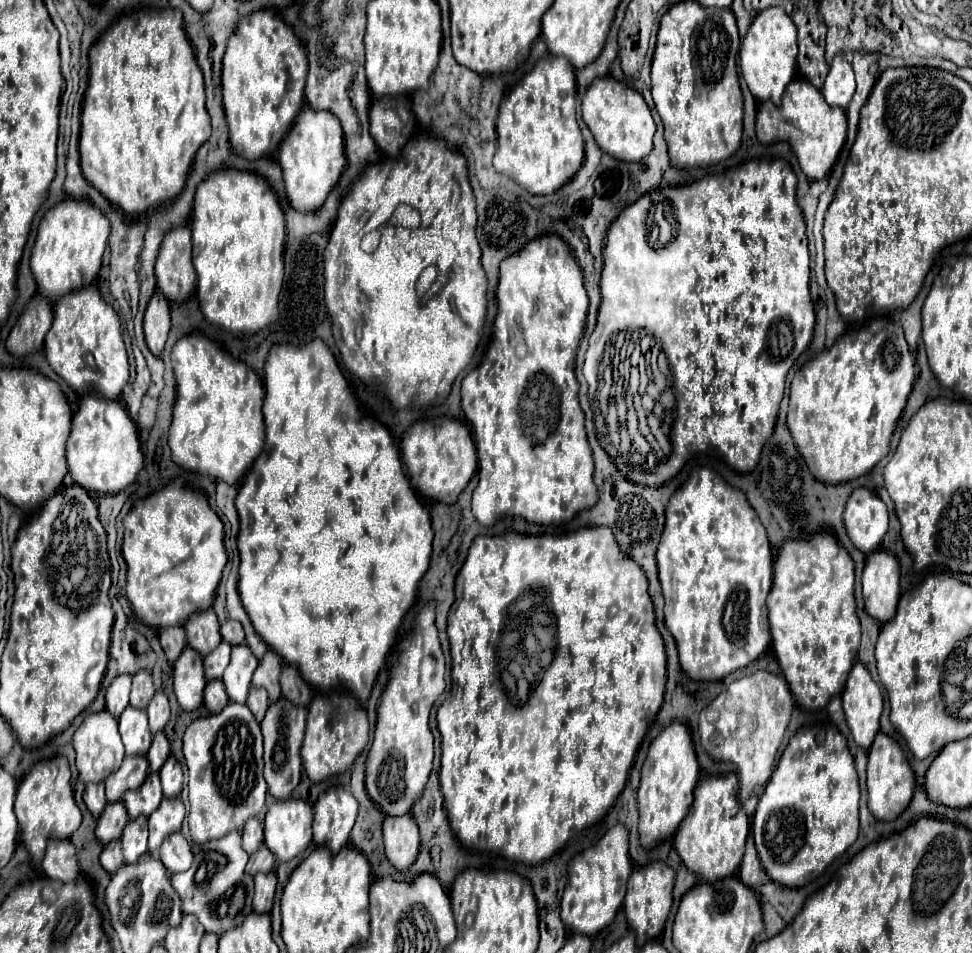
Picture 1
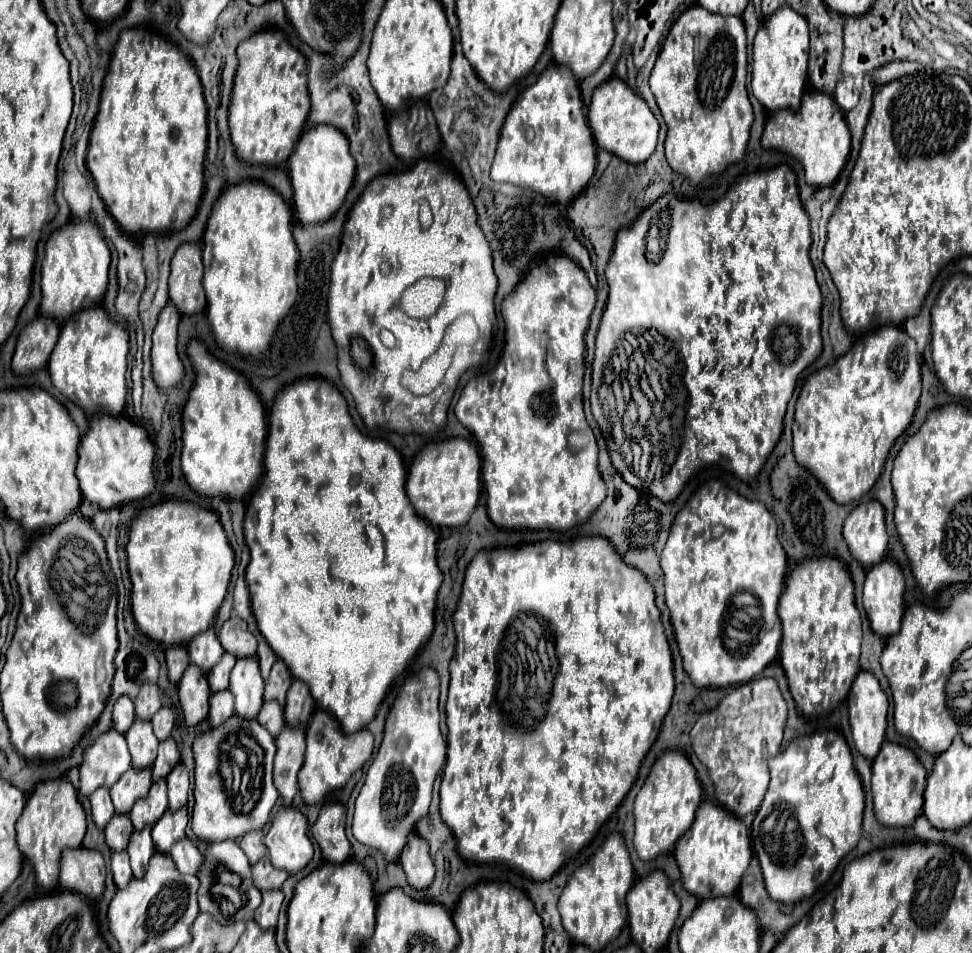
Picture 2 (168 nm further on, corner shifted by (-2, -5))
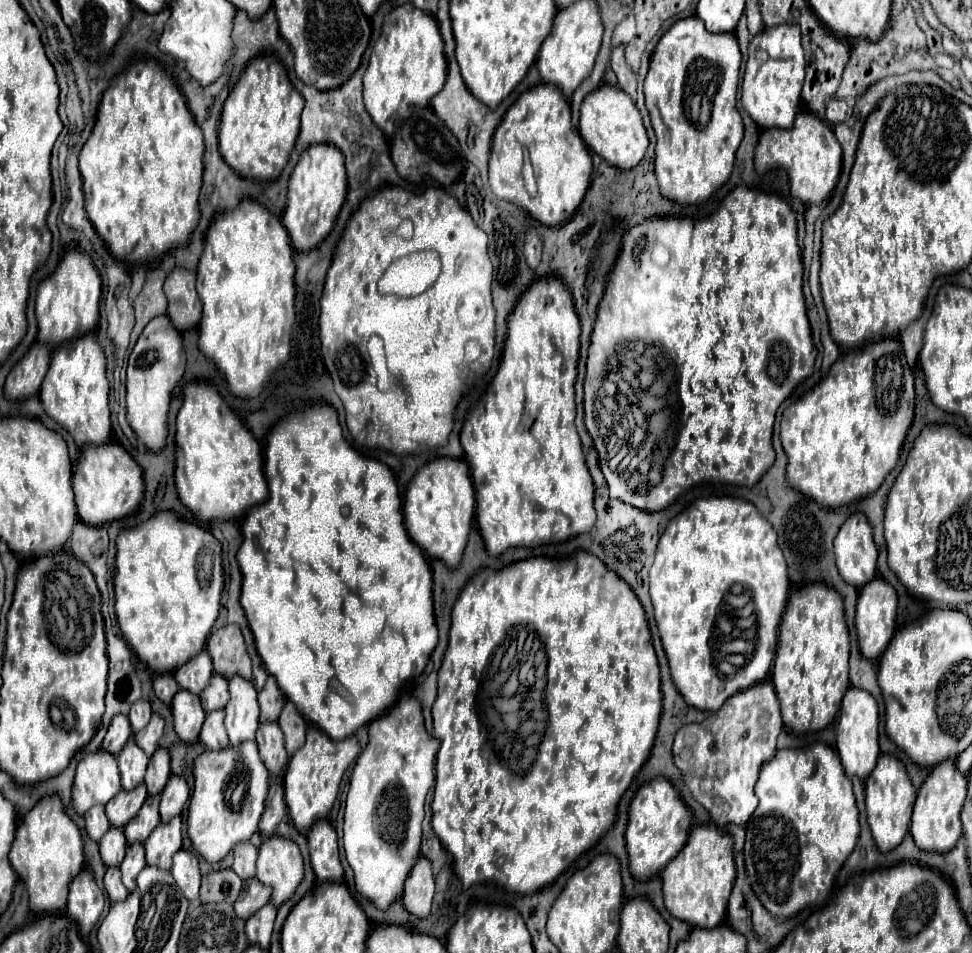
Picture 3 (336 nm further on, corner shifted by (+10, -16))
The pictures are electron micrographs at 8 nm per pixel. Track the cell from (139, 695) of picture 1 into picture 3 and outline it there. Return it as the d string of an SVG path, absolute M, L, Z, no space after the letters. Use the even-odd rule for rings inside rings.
M138 700L138 704L132 704L130 710L130 724L132 724L132 732L140 732L148 722L150 722L150 704L146 700Z

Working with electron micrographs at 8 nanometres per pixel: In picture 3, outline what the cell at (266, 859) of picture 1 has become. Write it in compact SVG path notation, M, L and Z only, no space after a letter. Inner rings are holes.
M252 878L252 880L244 882L244 888L242 888L234 908L236 908L236 914L246 920L254 912L258 912L264 904L268 904L268 900L270 900L270 888L260 884L258 878Z

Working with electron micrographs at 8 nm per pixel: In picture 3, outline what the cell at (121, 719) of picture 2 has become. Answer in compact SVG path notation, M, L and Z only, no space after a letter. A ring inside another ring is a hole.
M114 716L112 724L110 724L108 732L106 732L102 748L116 756L124 748L124 744L130 740L130 736L132 736L132 730L130 730L128 718L126 716Z

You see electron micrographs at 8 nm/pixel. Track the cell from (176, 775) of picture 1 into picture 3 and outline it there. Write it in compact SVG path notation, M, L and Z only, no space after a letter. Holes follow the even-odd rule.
M172 776L162 792L162 802L160 802L162 822L170 822L174 816L178 816L184 810L188 796L190 796L190 788L188 788L186 778Z

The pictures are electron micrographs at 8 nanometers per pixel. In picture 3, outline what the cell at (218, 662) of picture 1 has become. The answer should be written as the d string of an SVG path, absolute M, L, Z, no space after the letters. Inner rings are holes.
M214 674L210 680L210 686L200 694L200 702L204 712L214 712L214 710L224 710L230 700L230 690L228 690L228 680L224 676Z

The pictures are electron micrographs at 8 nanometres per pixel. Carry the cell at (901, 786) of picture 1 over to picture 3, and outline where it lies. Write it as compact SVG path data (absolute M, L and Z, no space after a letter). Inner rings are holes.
M882 754L874 772L866 780L866 810L868 810L868 824L874 836L876 846L882 852L894 850L908 834L910 816L916 800L916 788L906 774L906 768L900 760L890 754Z

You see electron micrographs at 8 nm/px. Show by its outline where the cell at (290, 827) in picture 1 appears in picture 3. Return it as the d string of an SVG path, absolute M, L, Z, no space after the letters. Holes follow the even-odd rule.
M270 836L264 840L258 854L256 878L272 888L270 902L276 908L284 904L294 896L298 884L304 878L300 848L280 836Z

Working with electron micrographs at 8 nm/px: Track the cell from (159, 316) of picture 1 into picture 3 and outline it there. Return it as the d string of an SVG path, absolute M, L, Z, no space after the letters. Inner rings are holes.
M156 316L138 336L126 370L126 420L132 426L138 442L142 442L150 452L158 454L166 446L170 398L174 386L184 376L184 370L186 354L180 332L174 328L168 316Z

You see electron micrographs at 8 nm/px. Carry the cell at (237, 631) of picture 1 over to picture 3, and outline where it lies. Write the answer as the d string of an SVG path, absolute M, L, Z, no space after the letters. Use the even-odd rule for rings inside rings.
M228 624L212 632L206 648L212 656L216 674L224 678L242 676L246 680L252 680L252 662L238 624Z

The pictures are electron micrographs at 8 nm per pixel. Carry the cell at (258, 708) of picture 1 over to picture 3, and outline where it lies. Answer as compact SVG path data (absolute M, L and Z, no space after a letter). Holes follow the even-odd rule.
M260 724L258 734L256 734L256 742L258 742L258 752L260 758L264 760L266 768L270 770L270 776L284 776L286 766L288 766L288 752L284 748L284 734L278 728L278 724Z

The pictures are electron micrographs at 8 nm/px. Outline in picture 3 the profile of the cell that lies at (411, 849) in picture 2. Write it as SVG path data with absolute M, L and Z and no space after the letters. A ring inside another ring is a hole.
M420 858L418 864L414 866L414 870L410 872L410 876L406 878L402 904L410 914L414 914L418 918L428 918L432 898L434 898L432 864L428 858Z

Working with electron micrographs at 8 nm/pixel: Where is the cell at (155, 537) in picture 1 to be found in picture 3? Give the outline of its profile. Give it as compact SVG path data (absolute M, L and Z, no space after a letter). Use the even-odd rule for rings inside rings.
M158 512L144 524L120 532L114 578L116 618L128 646L154 674L176 672L182 664L206 648L206 638L218 618L220 594L224 586L222 576L220 542L204 528L184 522L172 512Z

